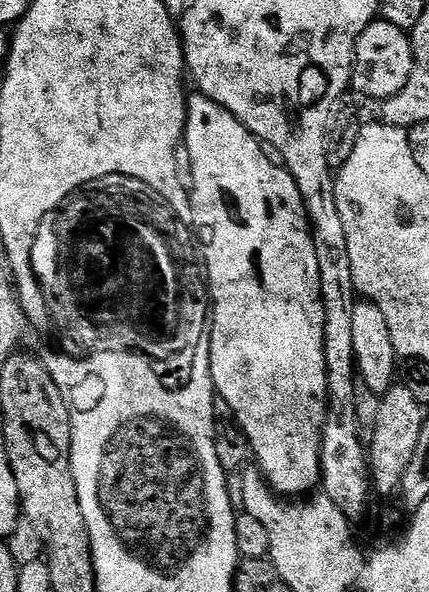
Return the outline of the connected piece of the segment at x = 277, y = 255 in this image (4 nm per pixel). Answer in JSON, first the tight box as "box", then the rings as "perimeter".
{"box":[183,95,329,499],"perimeter":[[[200,95],[190,96],[185,106],[185,136],[183,143],[187,147],[187,151],[191,155],[191,175],[195,175],[195,183],[189,194],[189,202],[191,203],[191,211],[193,212],[192,228],[197,228],[197,237],[201,240],[199,246],[200,252],[205,253],[209,257],[209,269],[213,269],[213,290],[215,291],[215,309],[213,324],[213,333],[211,335],[211,345],[209,346],[209,358],[211,359],[211,375],[213,376],[213,388],[216,396],[225,400],[225,405],[230,409],[232,420],[240,427],[247,435],[249,447],[252,456],[255,458],[256,468],[259,470],[262,477],[269,482],[269,488],[278,495],[284,495],[289,499],[297,499],[300,493],[312,494],[313,488],[318,488],[321,485],[321,432],[325,426],[325,411],[329,408],[329,388],[327,387],[327,367],[325,366],[325,316],[323,315],[323,303],[321,302],[321,292],[319,291],[319,263],[315,260],[315,243],[313,242],[313,233],[309,230],[309,216],[305,214],[305,204],[301,198],[299,187],[295,183],[295,179],[290,175],[288,169],[280,164],[273,165],[274,158],[267,152],[266,146],[258,141],[257,136],[252,133],[247,127],[243,127],[243,123],[239,119],[235,119],[235,115],[231,111],[227,111],[219,103],[215,103],[210,97]]]}

